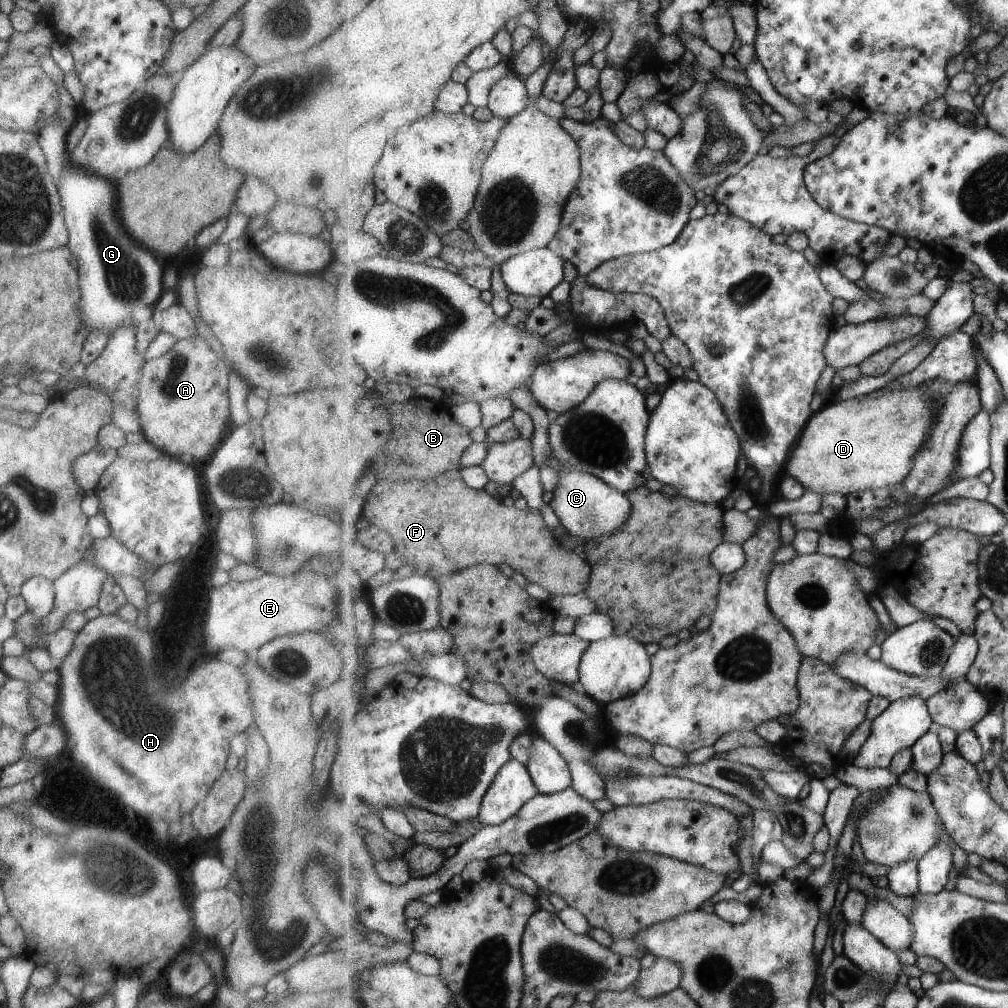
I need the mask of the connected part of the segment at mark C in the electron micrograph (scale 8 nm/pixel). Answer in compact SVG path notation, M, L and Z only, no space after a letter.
M554 452L553 457L546 460L546 466L554 469L559 476L559 483L553 491L553 498L549 505L567 532L585 538L585 540L598 539L603 535L613 535L634 512L634 504L627 493L594 474L568 471L554 456Z

